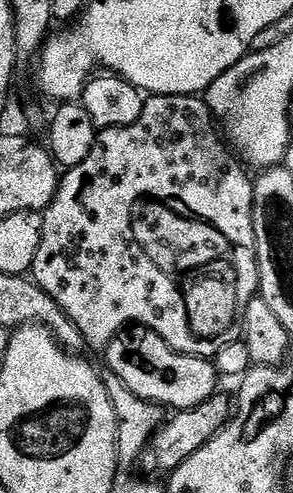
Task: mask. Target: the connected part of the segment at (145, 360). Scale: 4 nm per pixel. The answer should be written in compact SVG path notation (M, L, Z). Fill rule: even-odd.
M135 326L128 327L107 343L105 355L106 371L121 378L121 382L125 382L127 389L137 394L137 398L168 409L171 407L171 410L184 412L201 406L201 402L216 395L218 388L215 387L221 383L219 371L208 357L181 354L169 347L157 333Z

